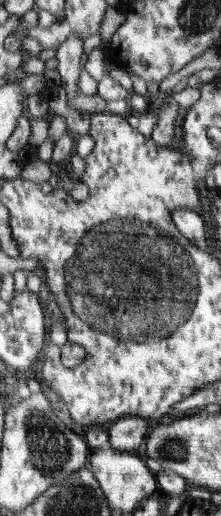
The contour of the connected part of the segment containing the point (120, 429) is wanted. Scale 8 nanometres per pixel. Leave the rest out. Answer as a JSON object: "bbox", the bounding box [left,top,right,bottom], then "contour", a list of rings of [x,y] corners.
{"bbox":[107,416,154,450],"contour":[[[138,416],[122,417],[107,425],[109,446],[116,450],[136,450],[144,442],[154,421]]]}

